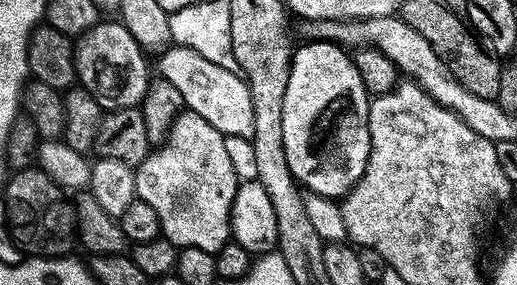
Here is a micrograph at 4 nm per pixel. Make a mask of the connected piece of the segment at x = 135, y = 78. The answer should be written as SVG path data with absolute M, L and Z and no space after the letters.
M123 22L95 23L88 32L75 40L72 57L76 66L76 77L82 86L99 99L105 112L140 107L150 82L148 63L144 60L145 48L134 41L134 37L124 28Z

